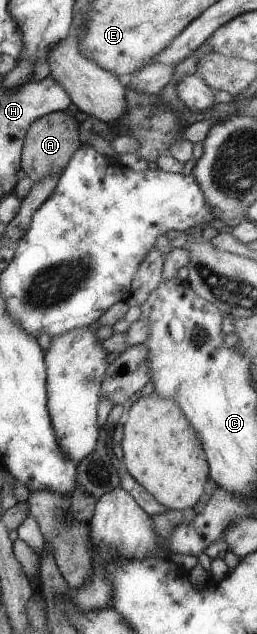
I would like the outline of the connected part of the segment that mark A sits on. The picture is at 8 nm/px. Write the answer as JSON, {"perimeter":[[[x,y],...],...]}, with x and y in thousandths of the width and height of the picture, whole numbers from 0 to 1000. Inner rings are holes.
{"perimeter":[[[257,175],[210,177],[140,188],[93,226],[89,267],[132,287],[187,276],[233,276],[311,233],[311,207],[296,188]]]}

